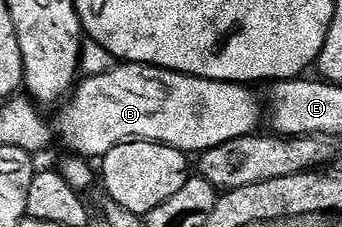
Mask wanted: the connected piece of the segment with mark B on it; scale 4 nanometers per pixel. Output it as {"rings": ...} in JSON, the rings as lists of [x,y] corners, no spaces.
{"rings":[[[124,62],[119,66],[113,67],[112,71],[106,74],[84,76],[83,79],[75,85],[74,91],[67,97],[66,103],[59,109],[59,111],[61,110],[60,140],[69,148],[67,150],[69,153],[81,158],[93,158],[92,156],[102,158],[107,152],[114,150],[114,146],[118,146],[130,140],[153,140],[155,144],[165,144],[185,154],[199,154],[210,150],[214,146],[222,146],[222,142],[230,142],[234,138],[251,136],[259,129],[256,127],[260,124],[260,116],[262,120],[262,100],[261,97],[259,100],[252,91],[253,89],[251,87],[243,84],[231,84],[228,80],[207,80],[201,76],[188,76],[184,72],[171,72],[169,68],[153,68],[147,64],[130,64]]]}

